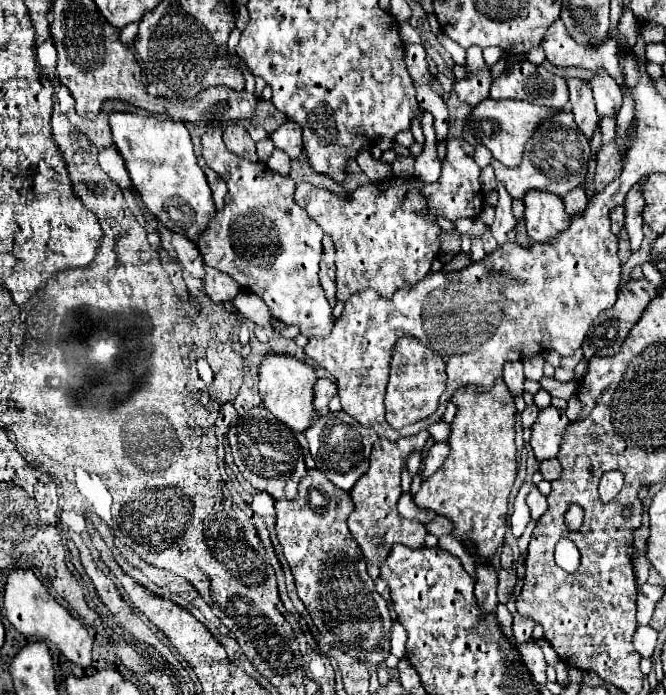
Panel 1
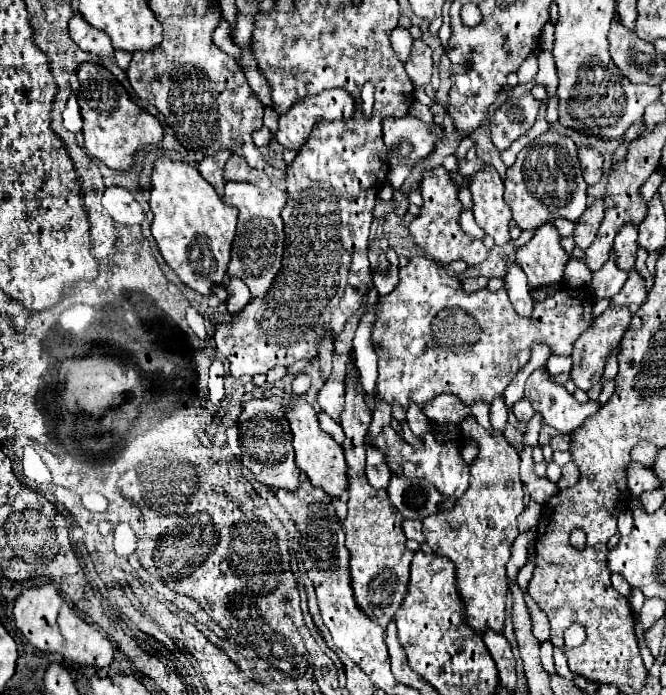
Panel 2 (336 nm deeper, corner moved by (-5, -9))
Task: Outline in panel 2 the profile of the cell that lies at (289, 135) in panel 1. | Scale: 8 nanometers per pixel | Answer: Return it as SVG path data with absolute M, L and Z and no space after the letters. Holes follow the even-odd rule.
M329 89L297 101L285 115L279 115L275 139L285 149L301 149L317 119L349 119L353 117L353 97L345 89Z

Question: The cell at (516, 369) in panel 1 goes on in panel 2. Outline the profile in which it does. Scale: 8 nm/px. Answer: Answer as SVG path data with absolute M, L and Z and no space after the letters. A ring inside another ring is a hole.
M521 399L521 401L517 401L517 403L513 405L513 415L517 417L517 421L519 421L519 423L527 425L527 423L529 423L529 419L533 417L533 407L529 405L529 401Z

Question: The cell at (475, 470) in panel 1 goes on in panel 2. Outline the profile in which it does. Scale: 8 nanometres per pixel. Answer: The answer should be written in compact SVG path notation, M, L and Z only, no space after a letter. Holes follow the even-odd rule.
M465 417L461 421L461 429L465 437L471 437L479 445L479 455L471 463L471 479L469 479L469 489L465 495L455 503L451 511L435 513L423 519L423 535L427 545L433 549L435 555L445 555L455 563L455 583L459 597L465 605L465 623L477 633L483 635L485 631L495 631L503 633L505 629L505 595L509 591L507 575L505 575L505 565L511 557L511 545L519 535L517 529L517 517L523 511L523 485L519 481L519 453L507 443L501 431L485 431L475 417Z

